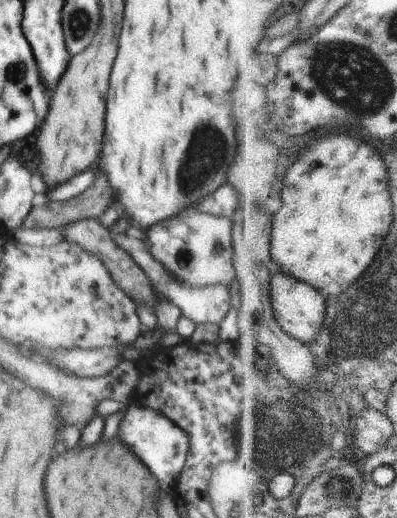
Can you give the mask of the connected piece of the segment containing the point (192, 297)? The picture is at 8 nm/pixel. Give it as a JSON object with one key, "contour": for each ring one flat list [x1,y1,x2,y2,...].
{"contour":[[117,234,115,236,115,242,119,246,125,248,125,252,129,252,133,256,133,260,145,270,145,274,149,276,153,288,159,294,164,294,166,299,175,304,177,308,181,311,181,314,185,318,189,318,191,322,197,324,221,324,225,315,229,312,229,309,235,304,232,293,229,292,226,286,216,284,211,287,202,287,201,289,193,289,192,287,187,287,182,283,179,283,176,279,173,279,166,270,161,268,159,262,155,262,145,246,143,240,137,240,137,238,129,238,127,234]]}

